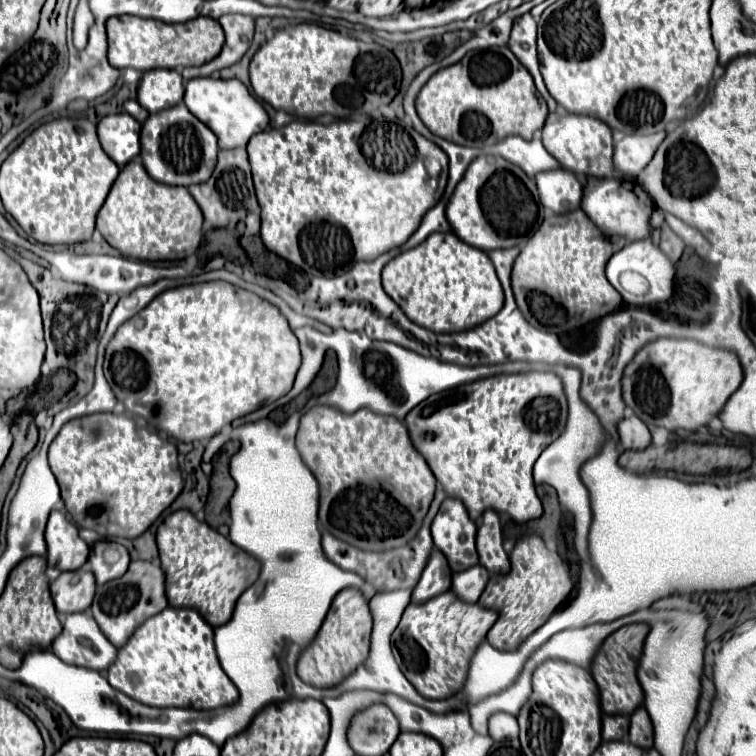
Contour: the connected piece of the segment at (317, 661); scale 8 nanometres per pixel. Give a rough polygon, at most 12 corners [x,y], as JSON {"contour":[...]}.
{"contour":[[355,588],[331,602],[299,656],[299,678],[339,684],[369,654],[371,614]]}

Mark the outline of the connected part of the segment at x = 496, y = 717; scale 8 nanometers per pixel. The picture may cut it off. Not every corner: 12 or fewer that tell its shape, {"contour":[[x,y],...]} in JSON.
{"contour":[[505,712],[489,718],[489,736],[497,742],[517,738],[517,718]]}

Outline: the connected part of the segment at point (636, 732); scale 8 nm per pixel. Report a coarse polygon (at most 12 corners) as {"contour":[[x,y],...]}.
{"contour":[[643,706],[631,714],[629,740],[653,748],[653,726]]}

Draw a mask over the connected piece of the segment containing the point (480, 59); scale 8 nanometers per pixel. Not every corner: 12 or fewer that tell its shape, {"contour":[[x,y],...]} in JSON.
{"contour":[[507,46],[437,70],[415,106],[473,148],[531,138],[547,118]]}

